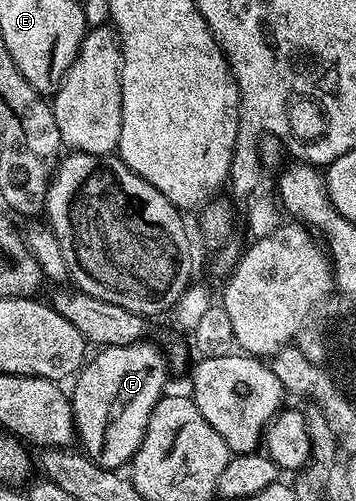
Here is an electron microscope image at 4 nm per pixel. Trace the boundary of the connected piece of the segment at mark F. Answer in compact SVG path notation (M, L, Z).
M141 340L125 346L103 347L97 353L100 355L93 362L91 359L75 375L76 387L70 390L70 397L72 415L76 425L76 438L84 445L81 446L83 453L104 470L119 471L131 463L136 450L142 444L142 436L146 432L146 424L150 420L154 408L160 403L160 399L165 397L164 385L168 382L170 366L166 361L165 351L163 354L154 343L148 341Z

